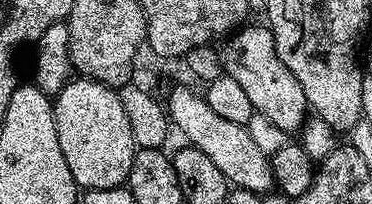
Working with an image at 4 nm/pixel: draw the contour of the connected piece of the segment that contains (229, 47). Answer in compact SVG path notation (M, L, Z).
M249 23L238 28L224 42L221 62L225 68L224 76L235 79L235 83L243 87L247 99L251 99L251 107L256 116L267 119L287 135L296 134L304 126L311 113L307 95L303 95L303 87L299 87L299 79L295 79L295 75L287 71L287 63L279 59L273 46L273 32L270 31L268 24Z

